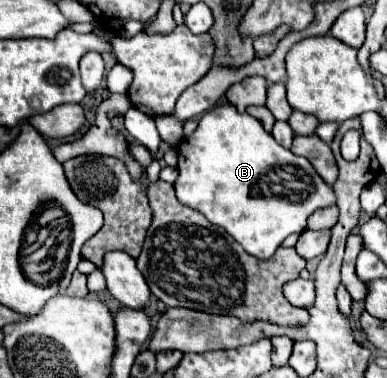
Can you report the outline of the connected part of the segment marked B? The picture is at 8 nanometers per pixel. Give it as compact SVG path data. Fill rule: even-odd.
M220 104L202 114L198 128L178 144L178 172L174 184L178 200L202 212L212 224L222 226L248 254L260 260L270 258L286 236L304 232L312 212L336 204L334 190L318 176L306 158L282 148L256 118L248 112L238 112L232 104ZM286 164L304 168L316 182L316 192L304 202L294 204L268 190L274 168Z

